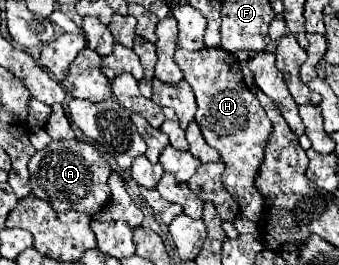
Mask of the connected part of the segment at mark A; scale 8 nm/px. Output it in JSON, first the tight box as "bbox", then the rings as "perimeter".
{"bbox":[28,140,112,216],"perimeter":[[[80,140],[50,142],[46,148],[36,150],[36,154],[30,158],[28,170],[32,194],[46,200],[58,212],[76,210],[94,216],[110,198],[110,188],[106,182],[112,170],[92,144]]]}

